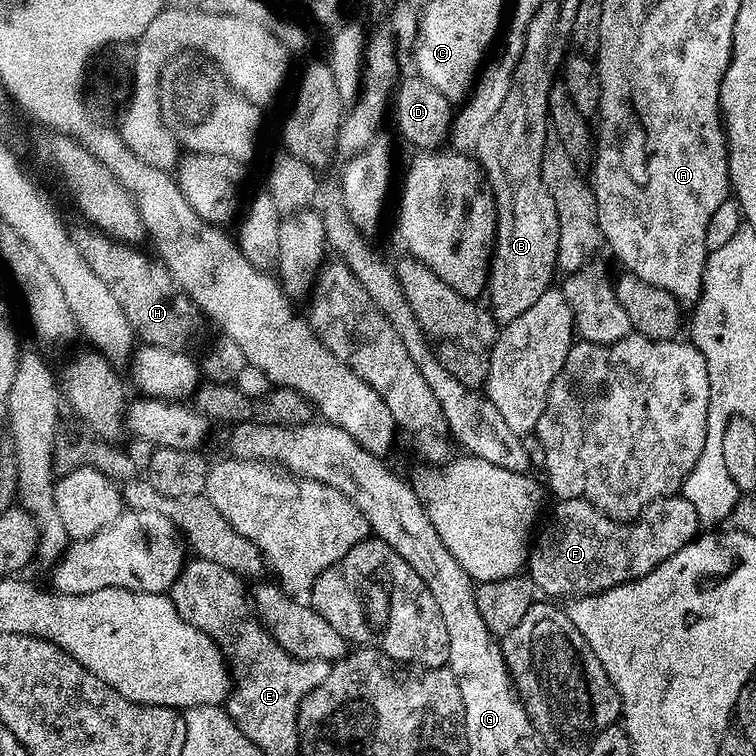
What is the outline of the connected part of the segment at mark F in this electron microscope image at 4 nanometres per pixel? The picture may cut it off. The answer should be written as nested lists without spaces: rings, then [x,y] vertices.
[[[683,494],[664,496],[661,500],[655,500],[643,515],[631,522],[611,520],[604,513],[597,512],[595,506],[585,500],[561,500],[555,506],[557,508],[552,521],[539,529],[531,546],[526,572],[537,593],[545,592],[548,595],[545,597],[555,598],[557,601],[597,596],[614,587],[631,584],[633,580],[641,580],[662,562],[678,554],[678,550],[682,550],[702,532],[698,514]]]

